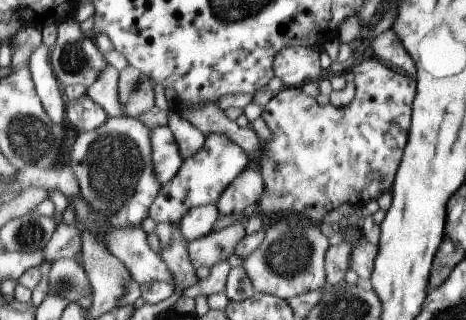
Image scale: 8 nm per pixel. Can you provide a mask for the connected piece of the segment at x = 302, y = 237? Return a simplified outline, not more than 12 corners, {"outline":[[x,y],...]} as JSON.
{"outline":[[292,214],[243,258],[256,292],[325,287],[328,238]]}

